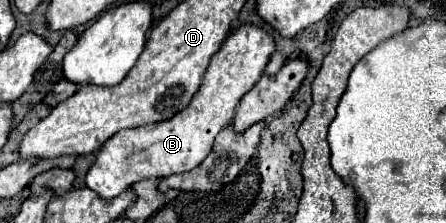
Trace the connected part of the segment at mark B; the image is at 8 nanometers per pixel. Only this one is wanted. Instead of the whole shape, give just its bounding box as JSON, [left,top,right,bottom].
[86,23,274,199]

